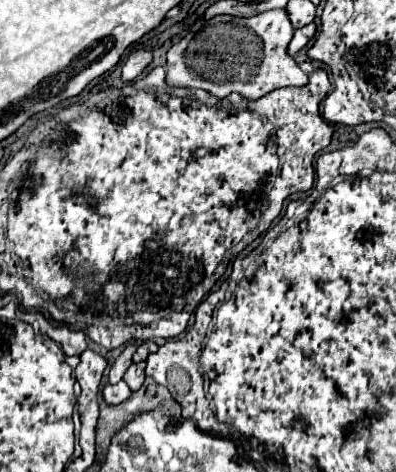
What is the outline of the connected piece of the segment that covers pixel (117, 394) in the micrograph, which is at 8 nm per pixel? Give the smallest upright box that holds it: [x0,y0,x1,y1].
[101,380,131,406]

